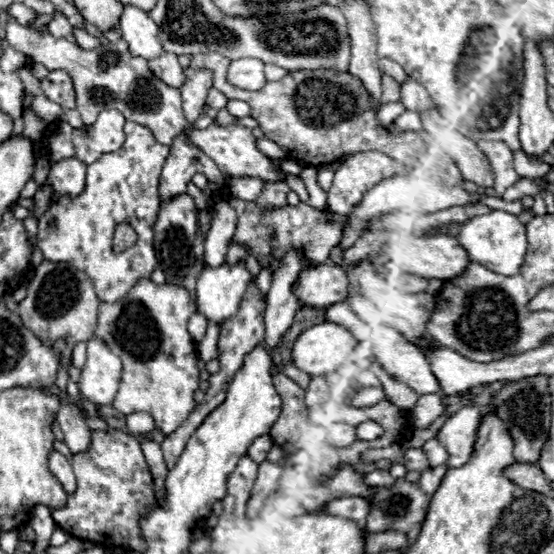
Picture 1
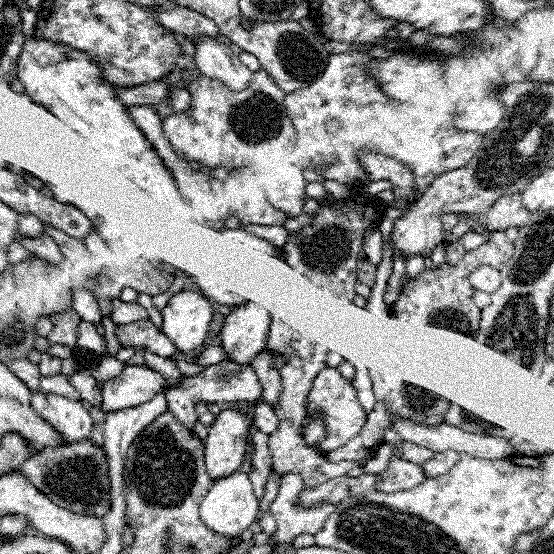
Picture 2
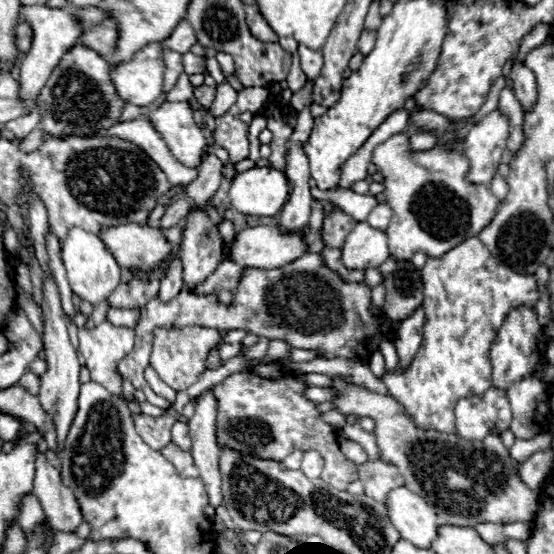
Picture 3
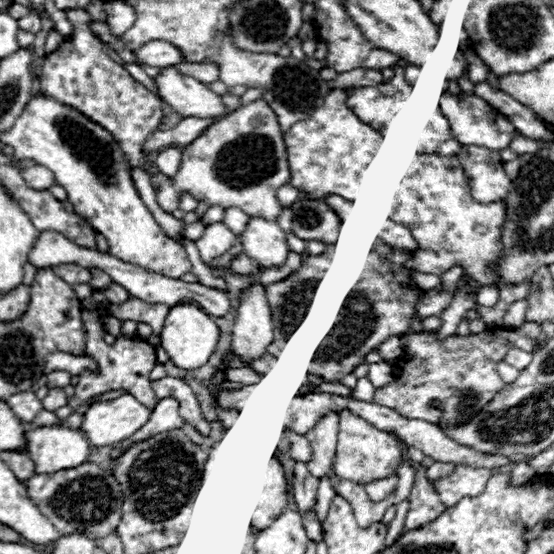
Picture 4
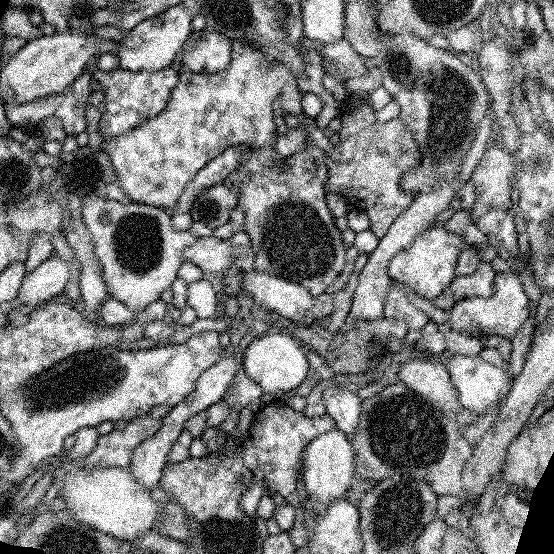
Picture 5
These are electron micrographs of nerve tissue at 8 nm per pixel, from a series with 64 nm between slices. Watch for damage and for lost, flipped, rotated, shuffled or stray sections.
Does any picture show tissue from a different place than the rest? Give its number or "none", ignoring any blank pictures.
none

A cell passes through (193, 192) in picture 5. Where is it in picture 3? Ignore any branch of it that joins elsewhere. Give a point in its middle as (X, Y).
(408, 339)

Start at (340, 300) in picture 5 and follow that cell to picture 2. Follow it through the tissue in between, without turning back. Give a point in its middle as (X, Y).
(213, 355)

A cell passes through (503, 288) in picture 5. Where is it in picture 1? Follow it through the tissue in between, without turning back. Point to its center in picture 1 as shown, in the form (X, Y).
(499, 154)

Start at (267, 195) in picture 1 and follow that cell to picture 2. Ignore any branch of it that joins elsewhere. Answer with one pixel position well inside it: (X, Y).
(367, 273)

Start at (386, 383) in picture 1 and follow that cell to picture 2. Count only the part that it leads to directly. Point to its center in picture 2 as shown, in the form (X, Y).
(104, 370)

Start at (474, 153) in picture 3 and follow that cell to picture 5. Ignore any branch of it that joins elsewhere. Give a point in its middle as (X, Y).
(39, 287)

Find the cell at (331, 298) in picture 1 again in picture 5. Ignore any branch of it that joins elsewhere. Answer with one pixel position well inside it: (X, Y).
(267, 289)

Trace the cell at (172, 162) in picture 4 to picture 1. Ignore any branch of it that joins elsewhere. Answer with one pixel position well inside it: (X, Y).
(140, 423)

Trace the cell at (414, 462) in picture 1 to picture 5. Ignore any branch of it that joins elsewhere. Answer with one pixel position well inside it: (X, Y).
(286, 514)

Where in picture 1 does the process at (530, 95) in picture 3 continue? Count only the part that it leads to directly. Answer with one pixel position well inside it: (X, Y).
(59, 464)

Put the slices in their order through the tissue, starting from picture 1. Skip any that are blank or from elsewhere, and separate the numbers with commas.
1, 2, 3, 4, 5

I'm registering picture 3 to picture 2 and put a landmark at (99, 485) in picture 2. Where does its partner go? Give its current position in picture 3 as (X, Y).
(75, 117)

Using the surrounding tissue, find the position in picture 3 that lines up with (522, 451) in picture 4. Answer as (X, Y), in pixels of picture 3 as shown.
(226, 500)

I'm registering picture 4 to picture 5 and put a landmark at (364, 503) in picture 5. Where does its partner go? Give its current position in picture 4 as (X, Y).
(89, 467)

